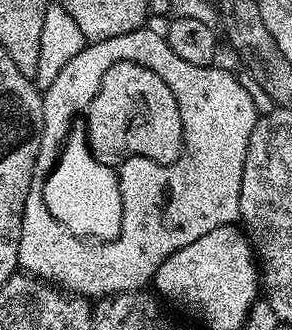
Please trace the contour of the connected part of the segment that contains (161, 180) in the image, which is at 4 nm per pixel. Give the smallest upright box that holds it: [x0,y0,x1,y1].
[17,27,259,299]

